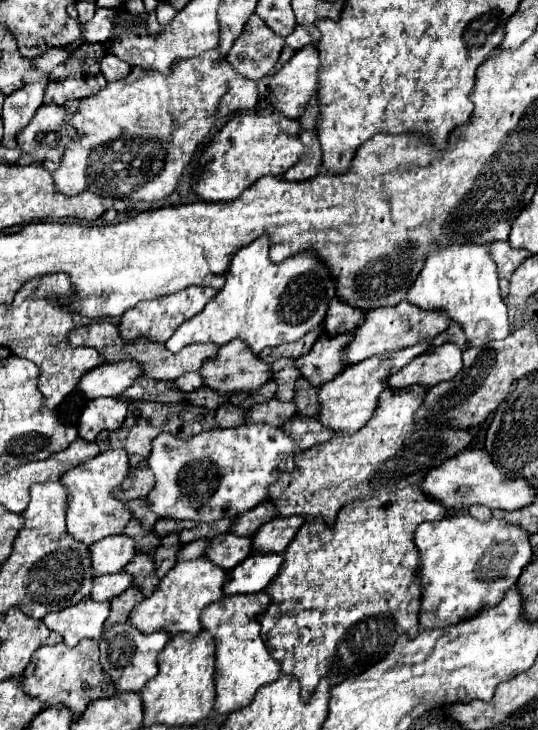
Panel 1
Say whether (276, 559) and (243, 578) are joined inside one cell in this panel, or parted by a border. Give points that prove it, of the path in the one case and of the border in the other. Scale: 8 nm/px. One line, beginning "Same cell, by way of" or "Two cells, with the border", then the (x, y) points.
Same cell, by way of (249, 583)

